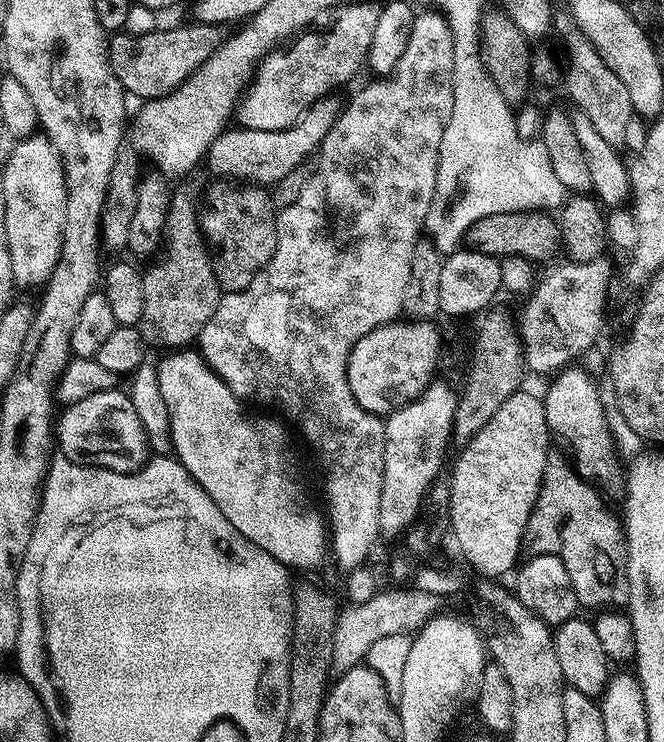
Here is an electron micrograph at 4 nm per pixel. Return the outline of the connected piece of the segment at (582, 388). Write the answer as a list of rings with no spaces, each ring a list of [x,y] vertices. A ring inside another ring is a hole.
[[[567,367],[555,379],[548,393],[542,396],[549,433],[556,435],[557,432],[572,446],[580,467],[600,476],[610,475],[616,468],[616,444],[612,441],[608,416],[595,382],[582,369]]]

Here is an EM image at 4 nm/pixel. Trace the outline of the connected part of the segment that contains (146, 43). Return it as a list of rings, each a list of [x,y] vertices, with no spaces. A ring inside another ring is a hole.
[[[191,22],[174,28],[157,28],[150,34],[115,33],[109,39],[109,64],[125,93],[152,100],[172,92],[193,73],[232,33],[229,25]]]

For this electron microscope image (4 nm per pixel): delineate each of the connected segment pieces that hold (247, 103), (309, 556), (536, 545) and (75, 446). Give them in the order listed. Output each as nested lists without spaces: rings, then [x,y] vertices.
[[[345,2],[340,8],[333,8],[323,22],[317,22],[305,28],[303,32],[291,37],[283,46],[269,52],[260,61],[238,105],[239,127],[271,132],[289,128],[304,117],[304,111],[312,104],[333,95],[337,91],[335,88],[350,83],[359,74],[360,67],[362,69],[365,67],[379,13],[380,8],[377,5]]]
[[[172,350],[167,353],[168,356],[164,361],[159,361],[158,367],[158,383],[162,388],[162,395],[166,400],[166,406],[169,407],[169,430],[172,432],[172,452],[175,459],[180,461],[182,466],[186,466],[186,470],[196,479],[198,486],[202,486],[202,490],[206,490],[206,494],[210,494],[210,498],[214,502],[214,506],[218,506],[218,510],[222,510],[222,514],[226,518],[226,522],[230,522],[230,526],[234,526],[234,530],[238,530],[238,534],[242,534],[242,538],[246,538],[254,546],[258,546],[262,550],[266,550],[266,554],[270,554],[278,562],[282,562],[289,569],[295,568],[314,568],[324,560],[324,552],[326,556],[326,520],[320,512],[300,493],[298,485],[292,481],[292,464],[288,461],[288,432],[276,420],[271,420],[268,416],[247,416],[244,413],[241,397],[236,396],[230,390],[230,386],[226,386],[222,382],[222,378],[218,378],[212,372],[212,368],[203,360],[199,351],[196,350]]]
[[[568,472],[564,476],[564,484],[559,484],[552,474],[545,475],[540,483],[540,493],[532,508],[530,518],[526,522],[524,542],[525,553],[534,556],[556,556],[566,566],[566,574],[570,574],[570,582],[574,586],[574,594],[585,609],[601,606],[624,606],[628,603],[628,542],[624,538],[622,520],[604,505],[604,500],[580,476]]]
[[[120,390],[92,392],[90,398],[69,404],[63,411],[58,416],[58,448],[66,458],[115,472],[137,472],[148,463],[147,434],[128,394]]]

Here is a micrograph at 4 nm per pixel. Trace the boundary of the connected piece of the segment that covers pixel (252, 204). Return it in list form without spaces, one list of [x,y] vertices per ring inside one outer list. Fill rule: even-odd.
[[[264,186],[248,188],[212,188],[208,205],[198,212],[200,231],[210,249],[216,282],[224,292],[237,292],[254,282],[276,249],[277,209],[269,189]]]

